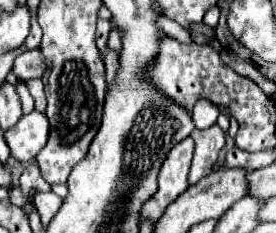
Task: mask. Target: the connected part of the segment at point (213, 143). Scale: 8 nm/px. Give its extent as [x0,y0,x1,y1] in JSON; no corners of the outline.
[187,125,225,185]

